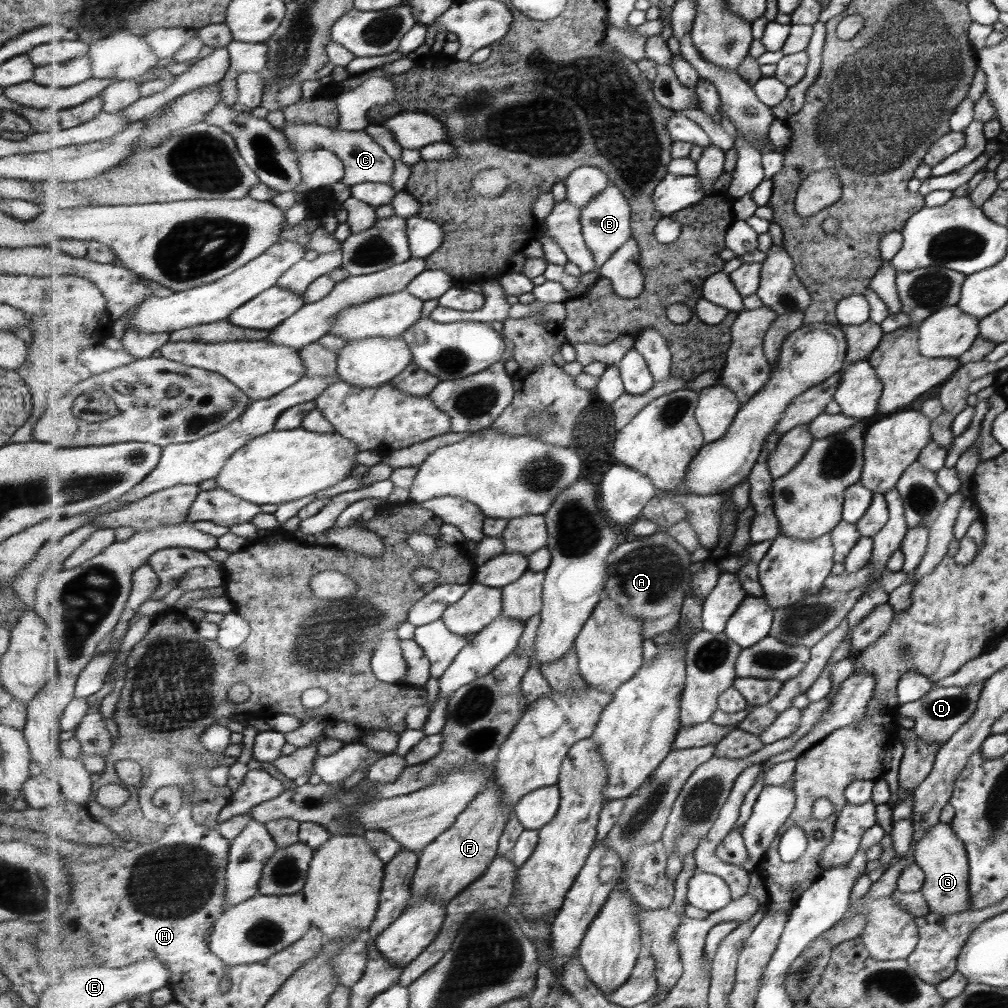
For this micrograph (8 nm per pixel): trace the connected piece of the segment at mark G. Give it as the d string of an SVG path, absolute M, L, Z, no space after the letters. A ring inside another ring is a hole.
M948 823L931 825L913 845L914 863L923 871L920 888L929 912L949 915L967 911L970 907L968 895L968 862L963 843L955 836Z

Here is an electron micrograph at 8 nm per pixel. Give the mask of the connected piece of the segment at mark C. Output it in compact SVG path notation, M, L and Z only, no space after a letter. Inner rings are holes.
M285 122L283 132L291 141L292 149L296 159L299 160L302 154L319 149L327 149L334 152L343 162L345 167L345 176L341 182L346 185L353 186L364 182L382 182L391 184L395 172L395 161L392 156L389 156L386 148L373 138L365 130L341 130L339 128L329 128L317 123L301 123L293 124Z

